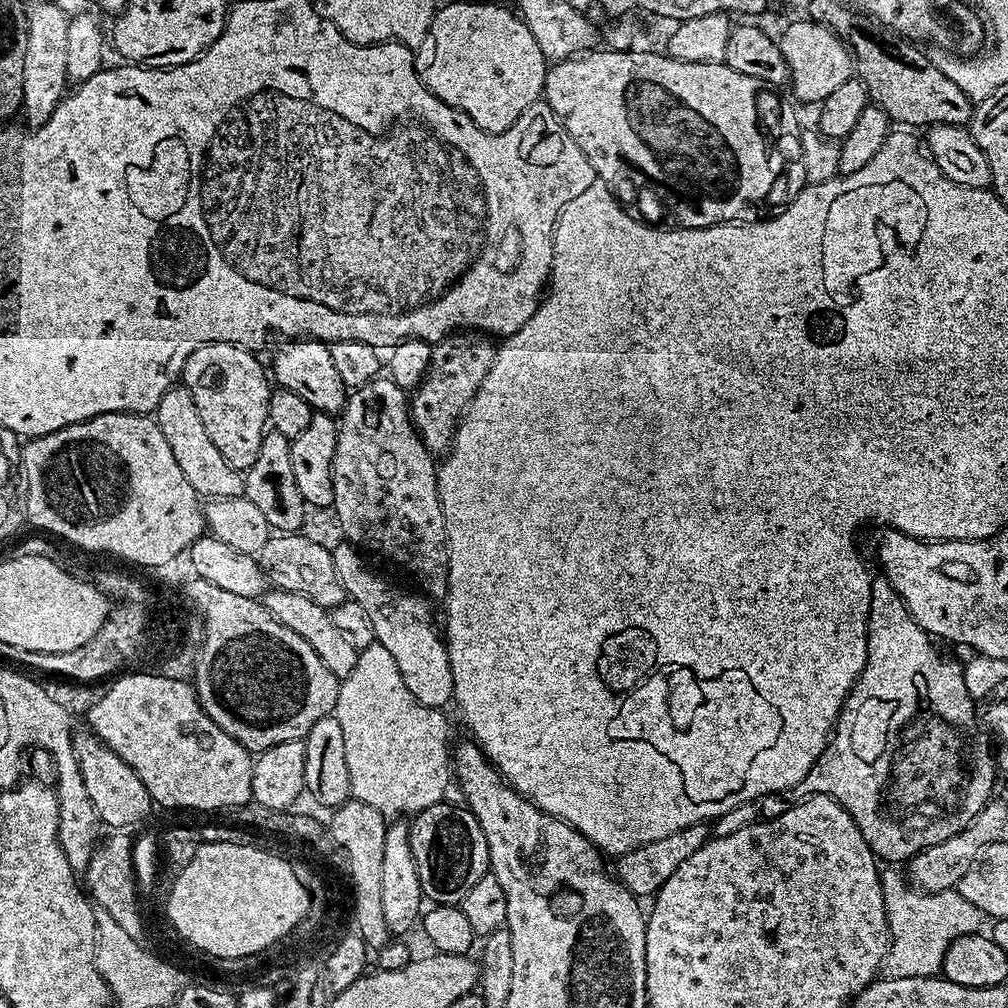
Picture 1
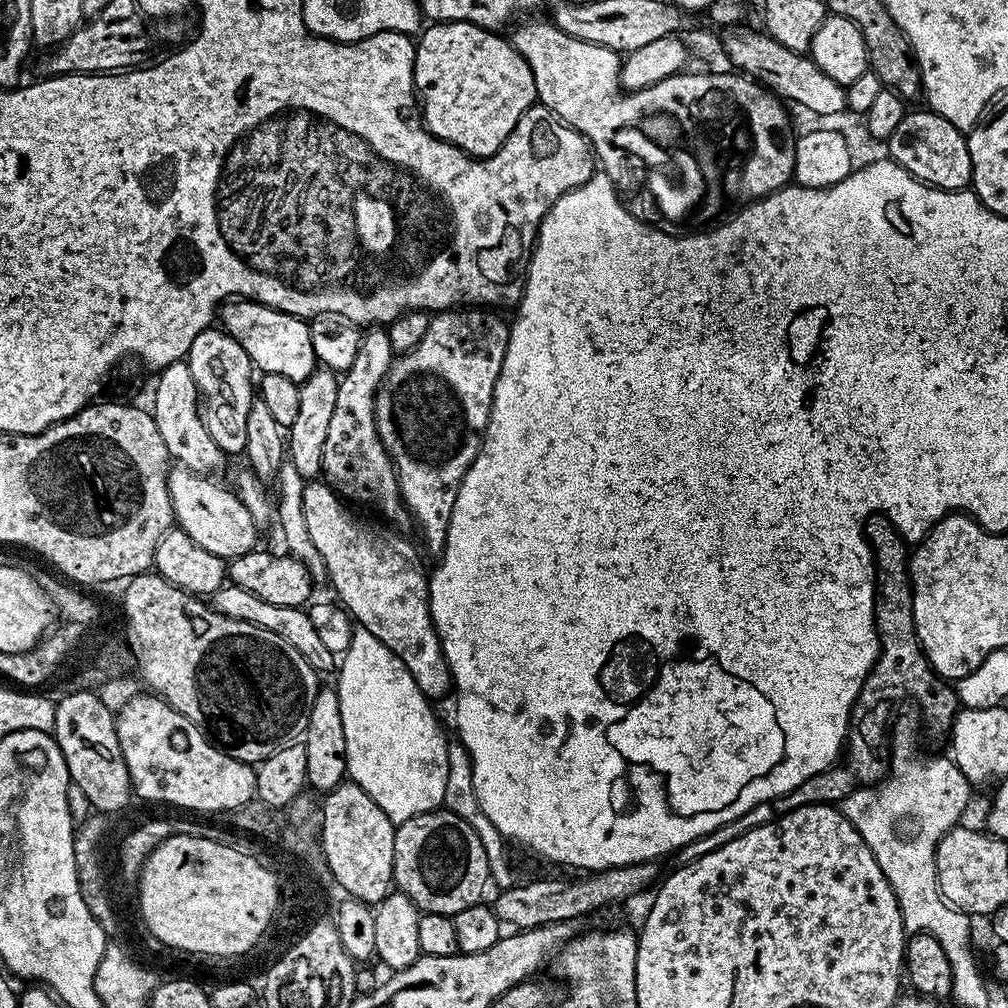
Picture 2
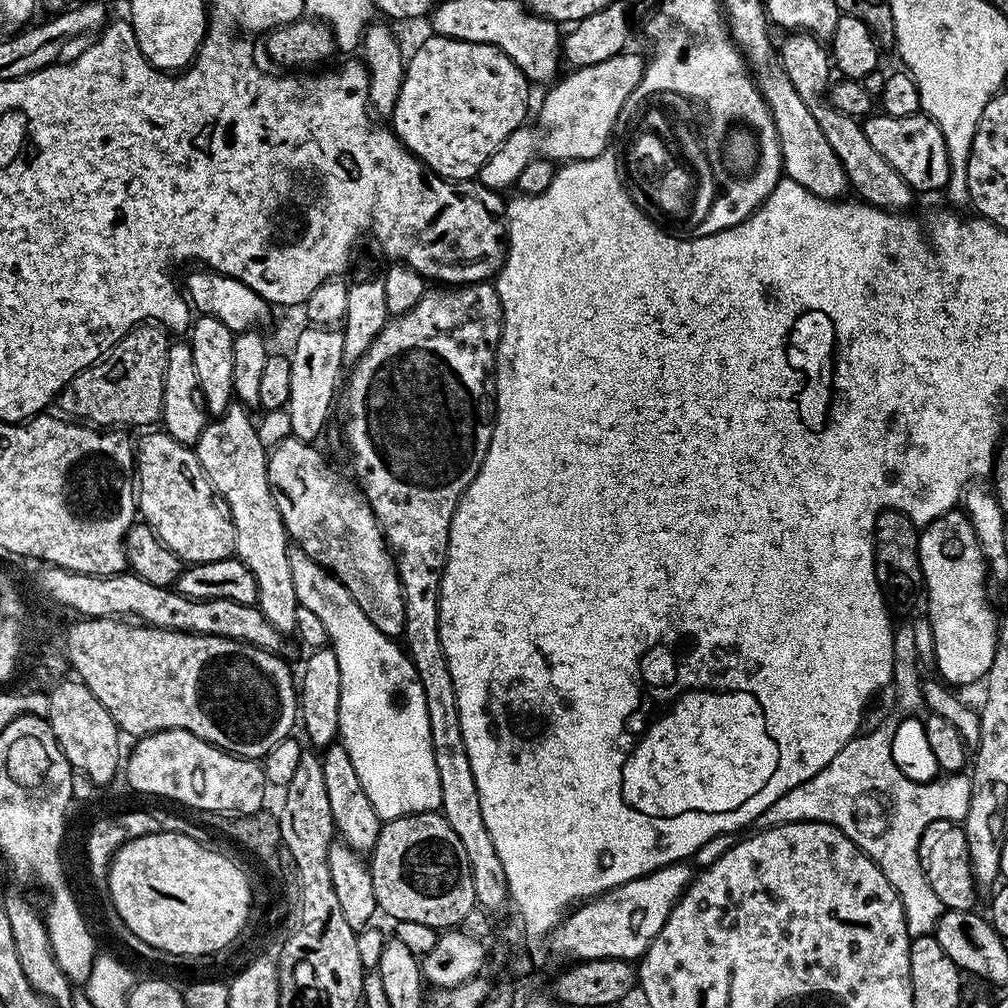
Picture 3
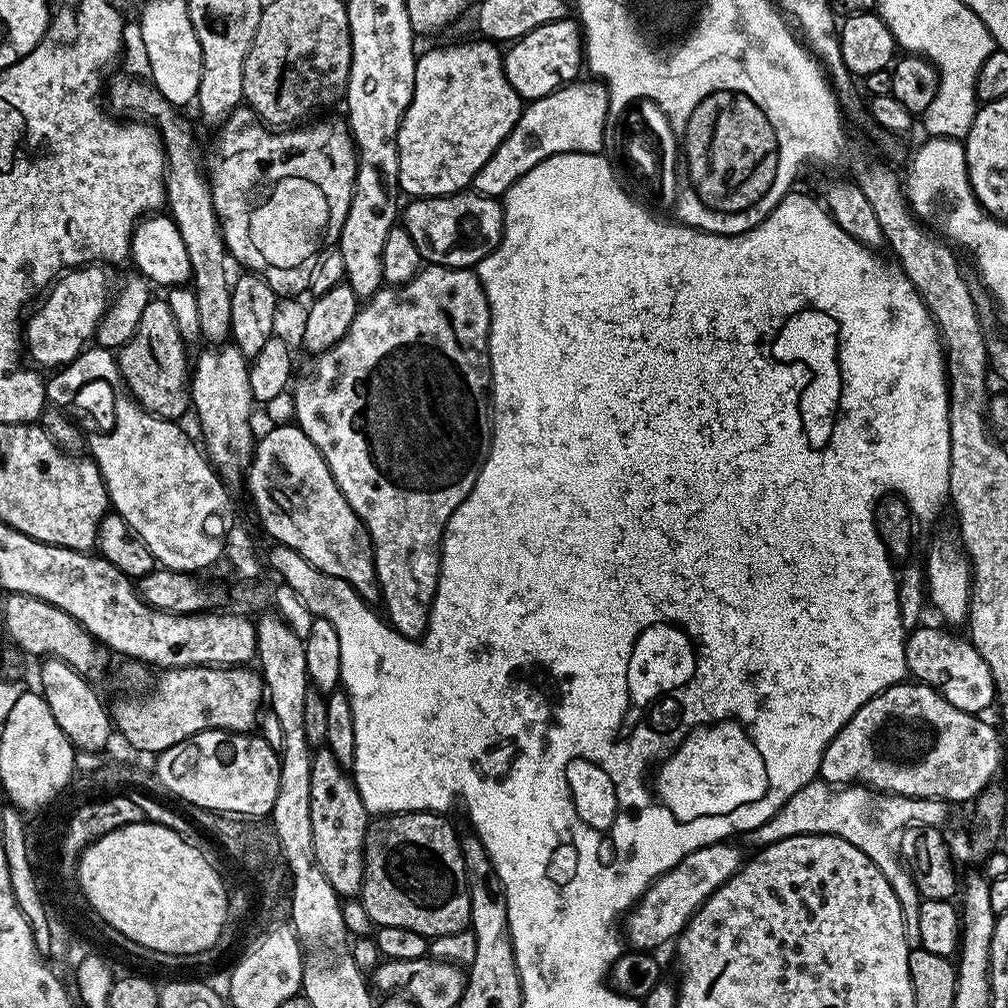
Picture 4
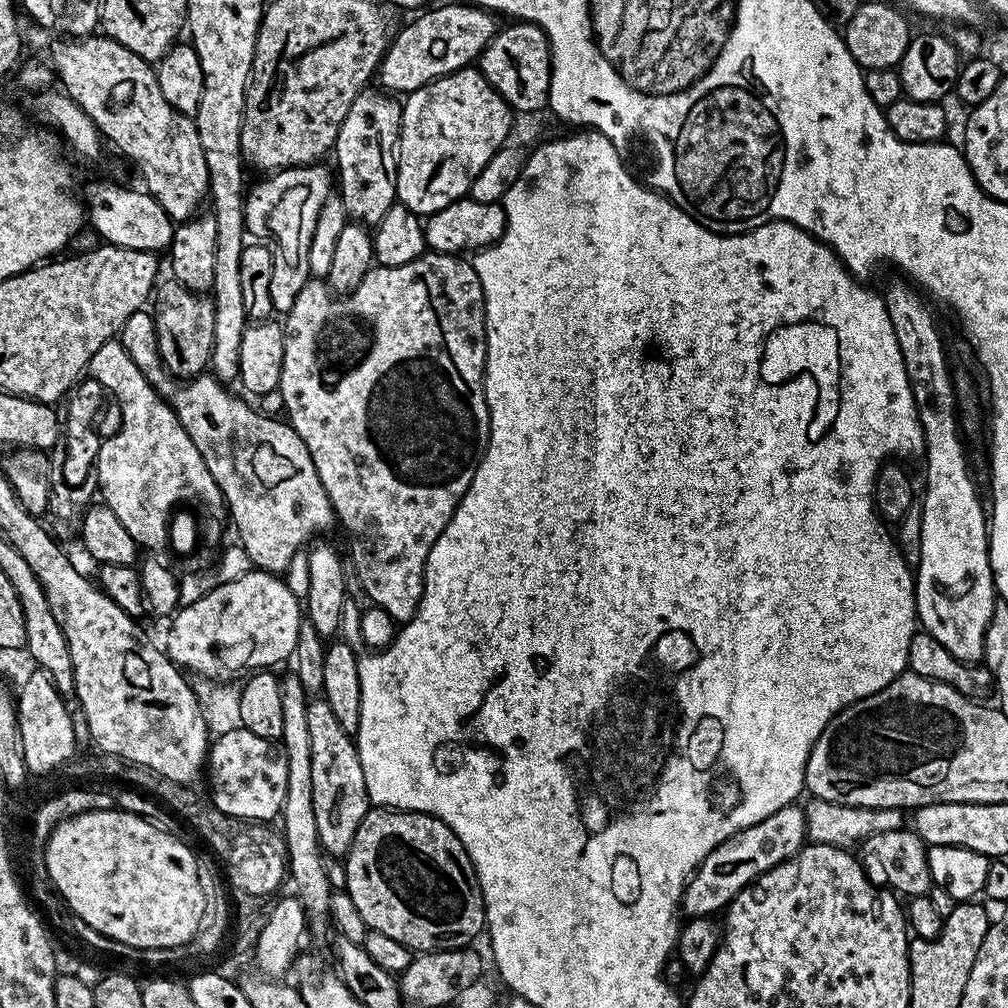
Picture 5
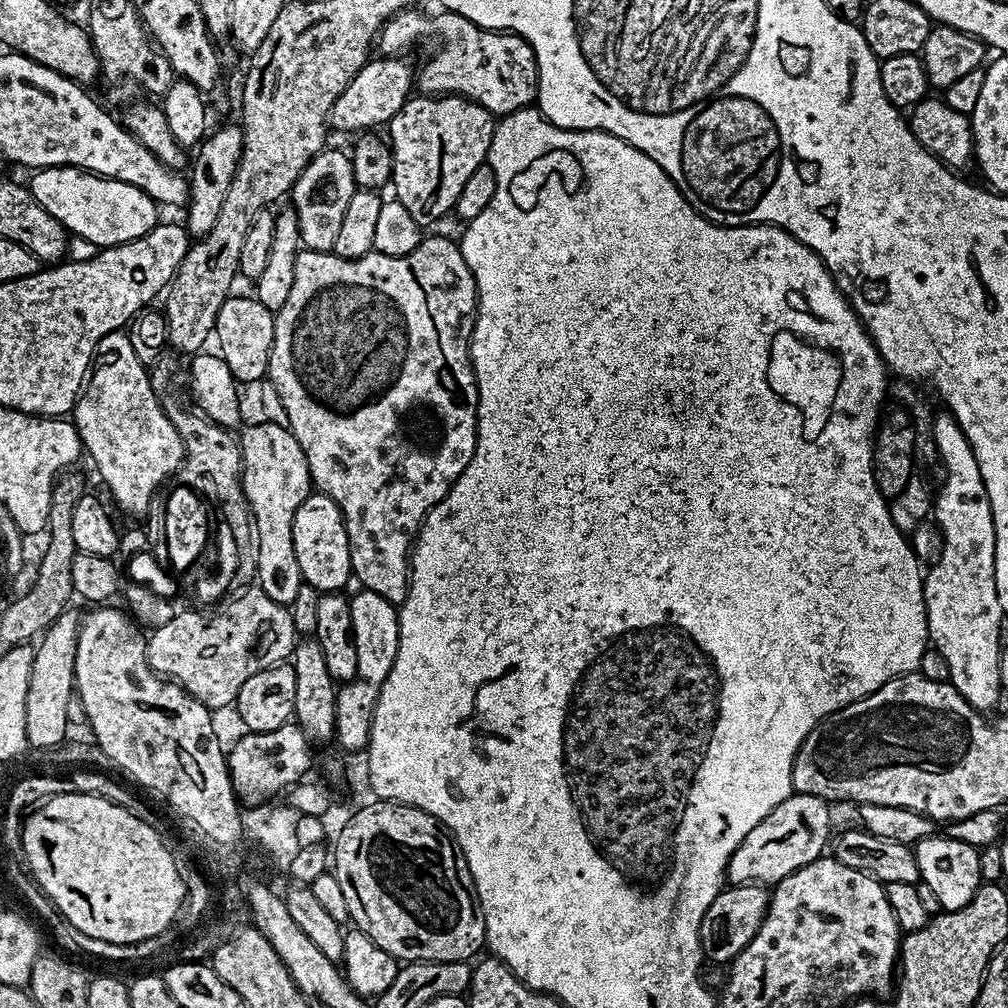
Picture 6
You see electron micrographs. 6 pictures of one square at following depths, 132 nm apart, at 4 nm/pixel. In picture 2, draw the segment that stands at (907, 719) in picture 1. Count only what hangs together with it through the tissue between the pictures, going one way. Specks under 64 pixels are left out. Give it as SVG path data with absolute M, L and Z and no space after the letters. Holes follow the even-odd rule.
M873 514L868 517L867 520L864 521L864 534L868 541L868 547L872 549L874 553L874 579L876 581L876 637L880 639L880 651L876 657L876 665L873 666L871 672L869 672L868 677L864 679L864 684L860 687L860 692L856 695L856 700L852 704L852 715L848 717L848 735L846 737L846 756L848 752L848 768L840 768L841 766L833 766L828 769L826 772L820 772L816 776L812 777L811 780L808 780L805 784L800 788L795 788L793 792L787 792L785 796L781 796L779 800L775 801L774 808L777 813L783 814L786 812L792 812L796 808L800 808L804 805L806 801L808 802L832 802L835 801L835 796L837 798L843 798L848 795L849 792L852 791L854 787L854 781L852 781L852 772L857 776L859 783L864 786L871 786L881 780L884 779L886 775L886 748L884 752L883 744L886 744L886 736L884 740L884 723L889 720L893 715L892 712L892 703L895 702L899 696L913 696L916 699L916 704L920 707L919 715L922 717L924 715L924 720L928 723L928 728L932 732L943 732L947 733L952 726L952 720L955 718L956 713L958 711L958 701L956 696L956 689L953 687L951 683L945 682L941 677L937 676L935 672L932 671L928 660L924 657L924 649L920 647L920 639L916 636L916 627L914 626L914 602L912 601L912 586L910 583L910 548L907 548L904 545L904 540L900 537L900 532L895 528L892 524L893 521L889 519L887 515L884 514Z

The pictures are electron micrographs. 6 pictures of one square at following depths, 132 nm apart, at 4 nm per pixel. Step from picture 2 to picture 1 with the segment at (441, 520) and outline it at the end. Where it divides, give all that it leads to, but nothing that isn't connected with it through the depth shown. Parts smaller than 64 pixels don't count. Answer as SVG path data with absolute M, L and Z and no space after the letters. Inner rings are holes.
M464 330L444 337L433 347L432 365L410 400L412 422L429 452L444 454L451 449L456 427L460 425L460 420L468 411L468 403L482 386L482 378L486 378L496 357L497 345L491 342L487 335L475 330Z

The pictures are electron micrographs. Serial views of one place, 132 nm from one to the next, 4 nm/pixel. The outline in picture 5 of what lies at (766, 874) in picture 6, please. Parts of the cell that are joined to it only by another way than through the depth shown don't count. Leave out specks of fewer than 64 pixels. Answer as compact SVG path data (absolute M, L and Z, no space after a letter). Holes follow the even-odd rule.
M789 806L779 808L774 814L770 814L762 822L754 826L744 828L741 832L735 832L730 838L726 838L697 866L692 874L691 880L684 886L684 896L680 899L680 908L685 917L694 916L715 917L721 910L727 909L728 903L733 900L748 884L753 884L759 876L766 874L774 866L778 866L784 860L795 856L806 843L804 830L804 808L800 806Z

